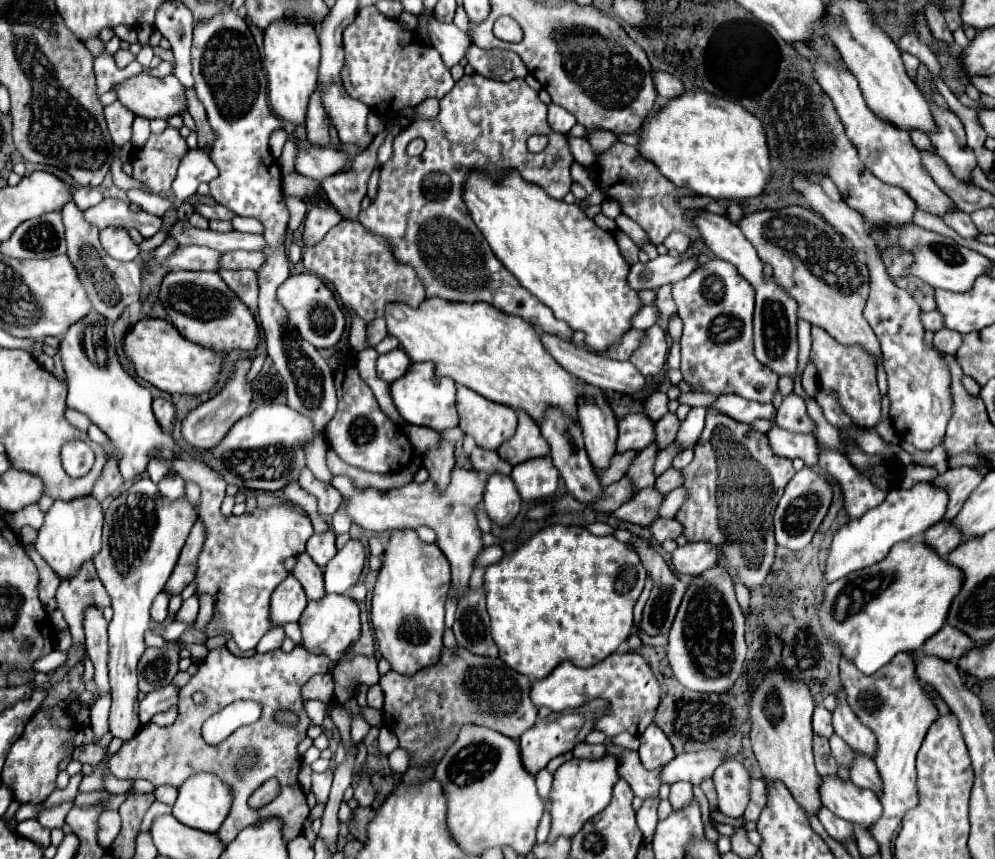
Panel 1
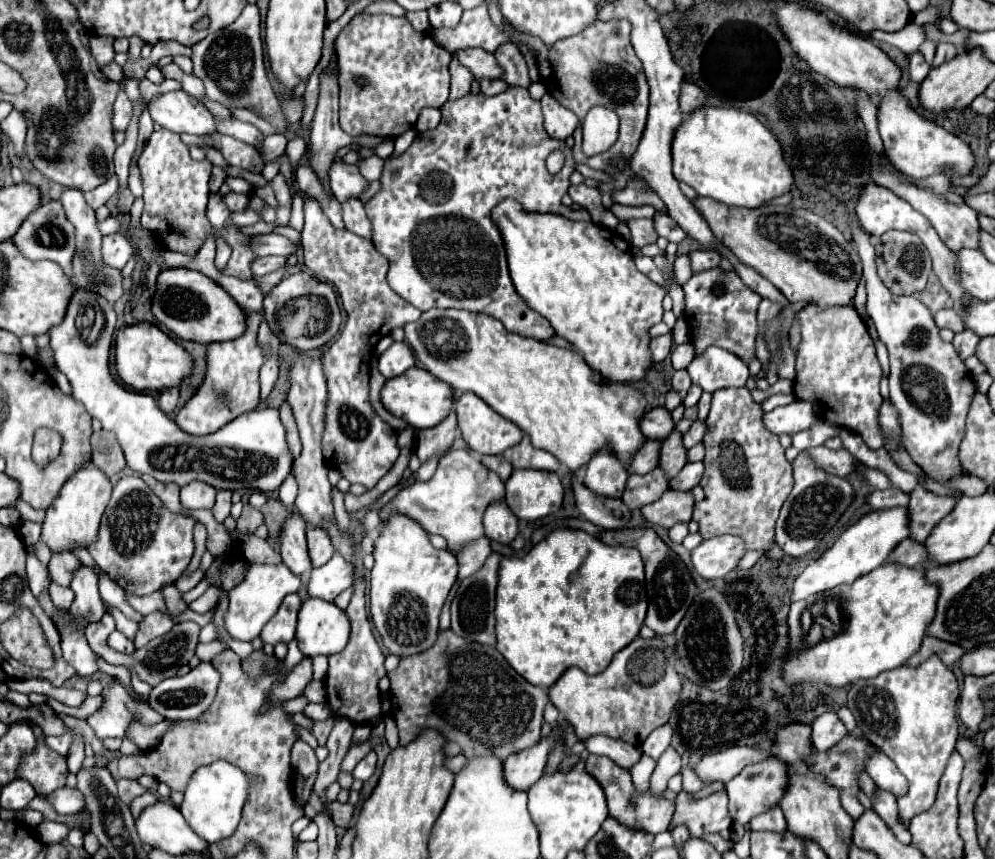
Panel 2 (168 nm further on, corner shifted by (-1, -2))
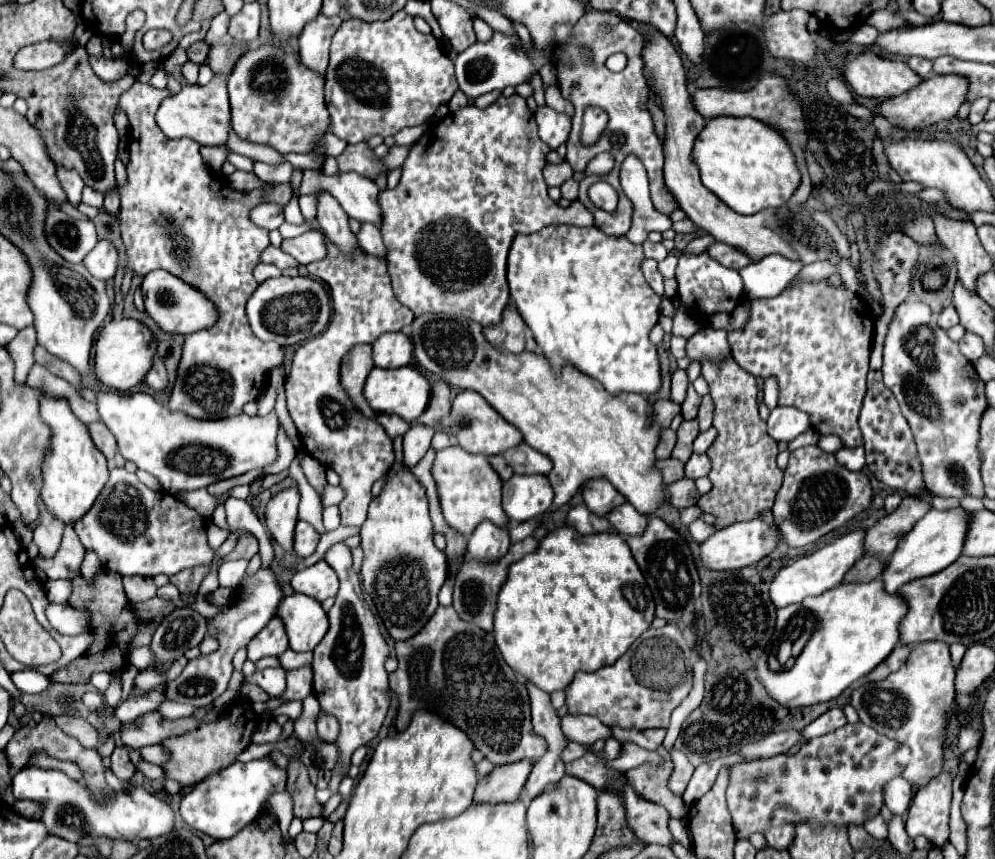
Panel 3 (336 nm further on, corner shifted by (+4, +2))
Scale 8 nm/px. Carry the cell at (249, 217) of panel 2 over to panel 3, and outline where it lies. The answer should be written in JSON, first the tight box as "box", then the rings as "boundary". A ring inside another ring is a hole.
{"box":[250,203,284,229],"boundary":[[[264,203],[258,205],[250,211],[250,217],[256,225],[264,227],[264,229],[278,229],[284,223],[284,209],[276,203]]]}

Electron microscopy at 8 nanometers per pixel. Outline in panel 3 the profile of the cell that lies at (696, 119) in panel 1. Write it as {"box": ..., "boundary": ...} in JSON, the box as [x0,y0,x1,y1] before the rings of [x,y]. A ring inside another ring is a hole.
{"box":[694,117,802,215],"boundary":[[[752,117],[710,119],[696,139],[694,161],[700,167],[704,187],[742,215],[782,207],[802,181],[788,141],[774,127]]]}

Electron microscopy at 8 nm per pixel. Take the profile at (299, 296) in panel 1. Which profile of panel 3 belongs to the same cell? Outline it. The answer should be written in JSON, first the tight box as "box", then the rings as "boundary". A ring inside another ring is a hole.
{"box":[246,277,330,345],"boundary":[[[278,277],[258,285],[246,303],[246,315],[254,335],[260,341],[276,341],[278,345],[296,345],[316,337],[328,327],[330,297],[326,289],[312,277]]]}

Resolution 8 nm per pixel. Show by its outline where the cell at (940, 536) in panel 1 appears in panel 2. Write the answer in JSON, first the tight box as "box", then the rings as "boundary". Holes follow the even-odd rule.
{"box":[889,539,929,567],"boundary":[[[913,539],[901,541],[889,555],[889,561],[907,567],[921,567],[921,563],[927,563],[927,559],[929,559],[929,551],[925,549],[925,543]]]}

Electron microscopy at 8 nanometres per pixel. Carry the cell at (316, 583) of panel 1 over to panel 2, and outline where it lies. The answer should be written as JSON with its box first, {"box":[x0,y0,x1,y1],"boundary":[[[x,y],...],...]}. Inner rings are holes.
{"box":[281,515,311,585],"boundary":[[[293,515],[283,523],[283,535],[281,535],[281,557],[283,563],[289,567],[291,573],[297,573],[297,577],[303,579],[307,585],[309,573],[311,573],[311,559],[307,553],[307,541],[305,541],[305,521],[301,515]]]}

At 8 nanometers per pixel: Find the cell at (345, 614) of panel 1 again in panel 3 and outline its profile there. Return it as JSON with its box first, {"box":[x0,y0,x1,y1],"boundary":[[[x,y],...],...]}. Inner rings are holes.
{"box":[276,595,328,651],"boundary":[[[288,595],[280,601],[276,617],[284,623],[292,651],[312,651],[328,631],[322,605],[308,595]]]}

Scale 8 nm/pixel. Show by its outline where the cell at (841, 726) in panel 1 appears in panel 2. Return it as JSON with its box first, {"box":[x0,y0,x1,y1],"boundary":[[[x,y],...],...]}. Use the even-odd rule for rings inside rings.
{"box":[865,745,907,797],"boundary":[[[873,745],[873,753],[869,753],[869,761],[865,761],[865,771],[871,775],[877,787],[891,791],[895,797],[907,791],[905,777],[897,771],[893,761],[885,753],[881,753],[881,749],[877,749],[875,745]]]}

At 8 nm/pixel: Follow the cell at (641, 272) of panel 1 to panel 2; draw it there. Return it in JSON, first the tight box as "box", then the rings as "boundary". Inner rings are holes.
{"box":[689,249,721,273],"boundary":[[[701,249],[701,251],[689,253],[689,261],[691,261],[691,271],[693,273],[701,273],[705,269],[719,267],[721,255],[717,251],[713,251],[713,249]]]}

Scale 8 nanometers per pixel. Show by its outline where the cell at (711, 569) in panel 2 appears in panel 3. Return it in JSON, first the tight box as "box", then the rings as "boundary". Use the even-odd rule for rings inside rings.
{"box":[700,519,780,571],"boundary":[[[752,519],[752,521],[738,521],[732,523],[724,529],[718,529],[712,537],[708,537],[702,545],[700,545],[700,555],[702,561],[708,569],[714,571],[722,571],[722,569],[744,569],[750,565],[756,565],[760,559],[768,557],[776,545],[780,541],[780,533],[778,529],[772,529],[764,519]]]}

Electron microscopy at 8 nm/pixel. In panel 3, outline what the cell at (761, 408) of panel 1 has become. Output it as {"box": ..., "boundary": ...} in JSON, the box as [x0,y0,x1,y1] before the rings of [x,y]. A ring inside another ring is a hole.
{"box":[768,407,810,443],"boundary":[[[776,407],[768,419],[768,435],[774,441],[790,443],[800,433],[810,429],[810,419],[806,413],[792,407]]]}

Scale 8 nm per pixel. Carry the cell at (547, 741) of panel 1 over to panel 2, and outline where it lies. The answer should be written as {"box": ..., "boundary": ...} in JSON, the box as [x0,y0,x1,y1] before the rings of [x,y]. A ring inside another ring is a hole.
{"box":[505,739,553,791],"boundary":[[[541,739],[537,745],[533,745],[533,749],[511,753],[505,759],[505,781],[513,789],[527,791],[545,773],[551,749],[553,749],[551,739]]]}

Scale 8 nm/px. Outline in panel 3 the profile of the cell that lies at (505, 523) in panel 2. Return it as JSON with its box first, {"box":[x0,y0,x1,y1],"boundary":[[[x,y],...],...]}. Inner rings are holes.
{"box":[468,521,510,563],"boundary":[[[482,521],[468,539],[468,555],[480,563],[498,561],[500,557],[506,555],[508,547],[510,547],[508,531],[496,527],[490,521]]]}

